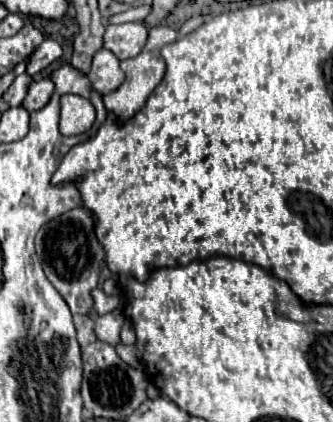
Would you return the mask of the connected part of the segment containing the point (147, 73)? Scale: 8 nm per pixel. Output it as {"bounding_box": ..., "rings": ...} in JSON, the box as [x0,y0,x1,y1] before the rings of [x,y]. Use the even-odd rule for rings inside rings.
{"bounding_box":[104,25,178,123],"rings":[[[168,25],[152,27],[148,31],[148,41],[146,41],[144,49],[140,51],[140,55],[122,61],[120,67],[122,67],[122,71],[126,75],[126,81],[114,93],[104,95],[104,105],[106,105],[108,113],[114,113],[118,123],[124,123],[124,121],[132,119],[132,115],[136,115],[136,111],[140,111],[140,107],[144,107],[148,95],[154,91],[154,87],[160,83],[160,79],[164,77],[164,71],[166,71],[166,63],[160,57],[160,47],[164,47],[168,43],[174,43],[176,39],[178,39],[178,33],[172,27],[168,27]]]}

